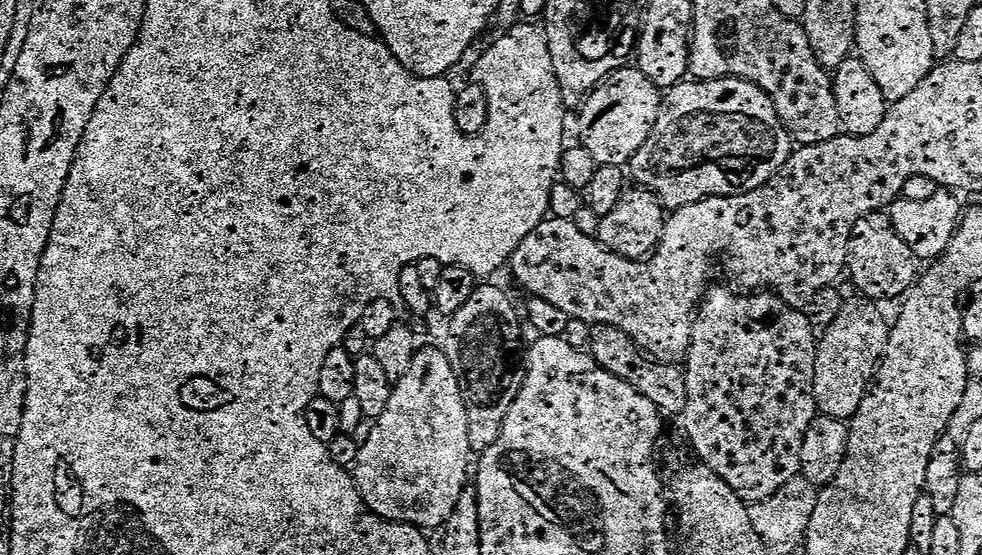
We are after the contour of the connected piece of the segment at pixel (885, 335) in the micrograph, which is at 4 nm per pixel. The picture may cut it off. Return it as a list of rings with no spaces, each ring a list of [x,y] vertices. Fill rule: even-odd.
[[[864,302],[861,308],[853,312],[840,312],[832,320],[832,325],[825,330],[824,336],[819,337],[816,350],[816,373],[811,384],[813,394],[816,395],[816,406],[819,415],[829,416],[831,419],[851,421],[856,412],[863,406],[864,397],[870,391],[870,385],[882,363],[882,357],[888,346],[890,335],[889,321],[884,321],[884,316],[879,312],[877,305]]]

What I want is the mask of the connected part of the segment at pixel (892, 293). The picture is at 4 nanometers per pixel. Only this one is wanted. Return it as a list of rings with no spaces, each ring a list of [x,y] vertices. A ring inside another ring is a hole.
[[[868,222],[864,226],[868,229],[868,232],[864,232],[864,244],[868,244],[868,252],[856,252],[856,256],[848,256],[846,272],[849,277],[852,275],[853,286],[872,302],[899,301],[907,297],[922,275],[922,261],[916,257],[914,250],[910,250],[910,246],[906,246],[906,242],[902,242],[891,223]]]

